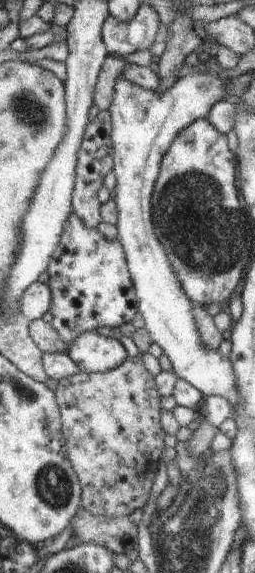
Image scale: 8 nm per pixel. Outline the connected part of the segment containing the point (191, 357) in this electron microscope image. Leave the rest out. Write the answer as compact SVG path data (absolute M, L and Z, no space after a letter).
M195 72L180 77L168 91L158 93L129 82L120 75L112 84L116 92L108 111L112 122L113 172L117 181L114 197L119 213L118 223L115 223L117 238L122 244L134 284L138 313L142 315L152 341L162 348L170 360L175 374L201 391L204 397L227 399L232 406L233 417L236 417L239 415L239 393L231 361L229 357L222 356L218 348L209 350L199 336L192 313L195 305L183 290L152 223L152 194L164 154L176 134L193 121L206 118L214 104L226 98L229 81L229 77L220 77L212 72Z

